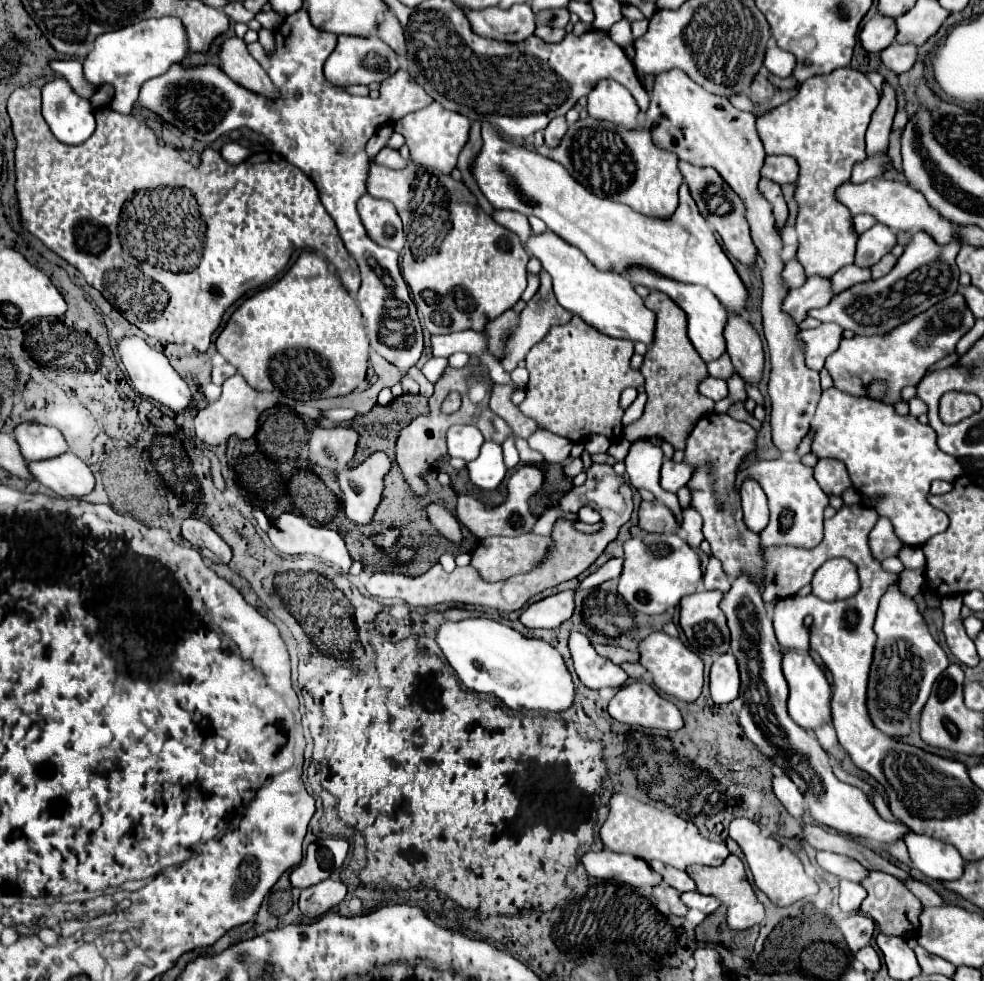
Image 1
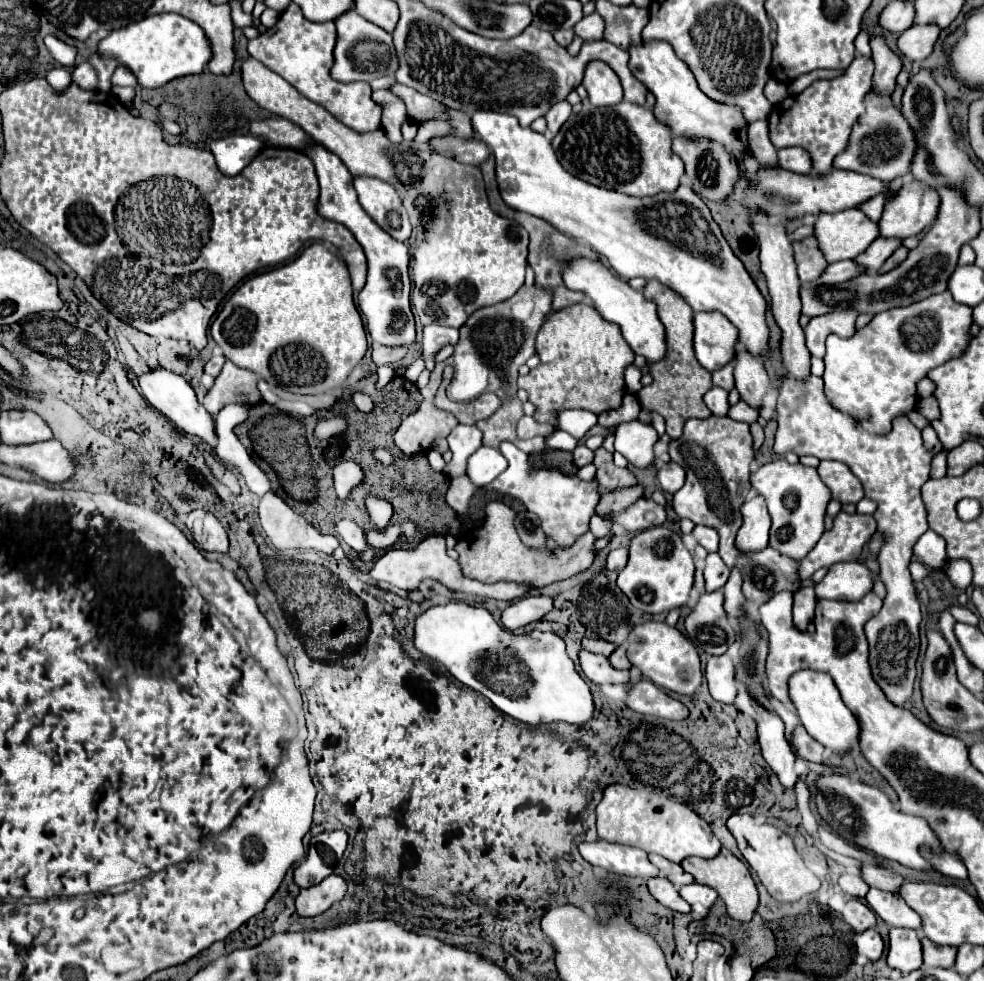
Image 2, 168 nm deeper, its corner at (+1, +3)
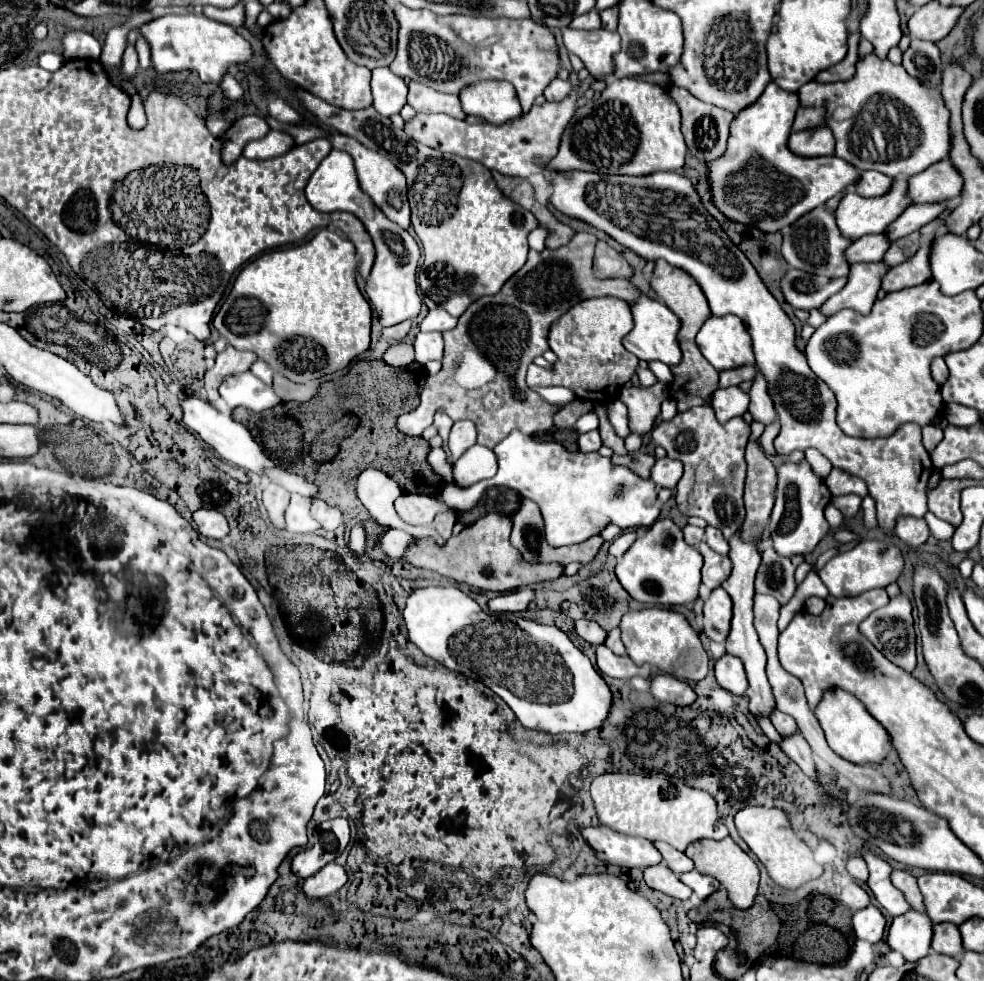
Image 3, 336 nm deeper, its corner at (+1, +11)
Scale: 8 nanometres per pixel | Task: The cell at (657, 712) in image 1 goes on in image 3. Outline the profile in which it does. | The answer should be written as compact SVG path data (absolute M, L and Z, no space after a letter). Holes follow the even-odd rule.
M667 674L653 676L649 690L657 702L675 704L675 706L691 706L697 698L689 684L673 678L673 676L667 676Z

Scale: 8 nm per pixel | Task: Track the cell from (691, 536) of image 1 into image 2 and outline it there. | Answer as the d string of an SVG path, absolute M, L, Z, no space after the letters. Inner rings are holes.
M695 526L693 528L693 538L707 550L707 552L717 552L719 546L719 536L713 528L709 526Z

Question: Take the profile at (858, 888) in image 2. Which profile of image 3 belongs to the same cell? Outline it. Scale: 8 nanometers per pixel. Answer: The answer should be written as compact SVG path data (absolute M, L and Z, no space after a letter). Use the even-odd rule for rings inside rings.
M851 858L849 862L847 862L847 872L853 876L853 878L857 878L857 880L861 880L861 882L865 882L867 880L867 864L865 864L865 860L861 860L861 858Z

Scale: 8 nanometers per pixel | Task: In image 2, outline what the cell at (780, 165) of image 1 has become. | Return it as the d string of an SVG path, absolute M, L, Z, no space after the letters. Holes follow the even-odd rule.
M781 148L779 152L779 166L797 174L811 174L813 170L813 162L809 160L809 152L805 152L803 148Z

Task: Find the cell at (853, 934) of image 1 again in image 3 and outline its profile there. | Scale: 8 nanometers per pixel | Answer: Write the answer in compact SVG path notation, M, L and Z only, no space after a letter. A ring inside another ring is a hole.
M849 884L849 886L843 890L843 894L841 894L841 902L843 902L851 912L859 912L859 910L863 910L863 908L867 908L867 906L871 904L871 898L869 898L869 894L867 894L861 886Z

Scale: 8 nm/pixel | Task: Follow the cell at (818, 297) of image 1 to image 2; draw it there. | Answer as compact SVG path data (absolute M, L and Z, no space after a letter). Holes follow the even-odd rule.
M843 260L837 264L829 264L827 270L823 272L823 276L815 284L841 284L863 272L865 272L865 268L861 268L861 264L857 264L855 260Z

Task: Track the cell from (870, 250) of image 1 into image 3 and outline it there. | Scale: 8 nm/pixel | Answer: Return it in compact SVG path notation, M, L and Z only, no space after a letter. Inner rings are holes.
M941 160L909 178L907 198L911 204L951 202L959 198L961 188L961 176L957 176L957 170L951 168L947 160Z

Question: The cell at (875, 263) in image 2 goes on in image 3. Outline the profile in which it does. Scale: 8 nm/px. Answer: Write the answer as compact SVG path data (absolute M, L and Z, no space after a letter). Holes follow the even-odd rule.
M947 202L909 206L893 224L887 226L885 236L889 238L889 242L895 242L895 240L899 240L899 238L903 238L903 236L919 230L921 226L933 222L945 208L947 208Z

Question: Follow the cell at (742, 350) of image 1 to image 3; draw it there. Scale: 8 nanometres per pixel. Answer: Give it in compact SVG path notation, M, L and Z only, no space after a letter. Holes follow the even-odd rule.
M759 370L755 374L755 378L753 378L749 398L751 398L749 412L753 414L755 420L759 420L763 424L769 424L769 422L773 422L777 418L775 408L773 408L773 400L769 398L769 392L767 392L767 380Z

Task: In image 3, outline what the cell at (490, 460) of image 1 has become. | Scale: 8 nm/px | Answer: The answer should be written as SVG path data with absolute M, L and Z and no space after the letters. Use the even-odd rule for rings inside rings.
M475 444L471 446L455 464L453 464L453 476L455 484L459 486L473 486L477 480L485 480L489 476L495 476L497 472L497 456L487 446Z

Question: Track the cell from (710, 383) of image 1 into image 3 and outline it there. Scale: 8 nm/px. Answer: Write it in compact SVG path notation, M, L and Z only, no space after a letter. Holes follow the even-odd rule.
M737 386L719 388L711 400L711 408L715 410L717 420L721 424L731 420L733 416L743 416L747 406L749 406L749 396L745 392L741 392Z

